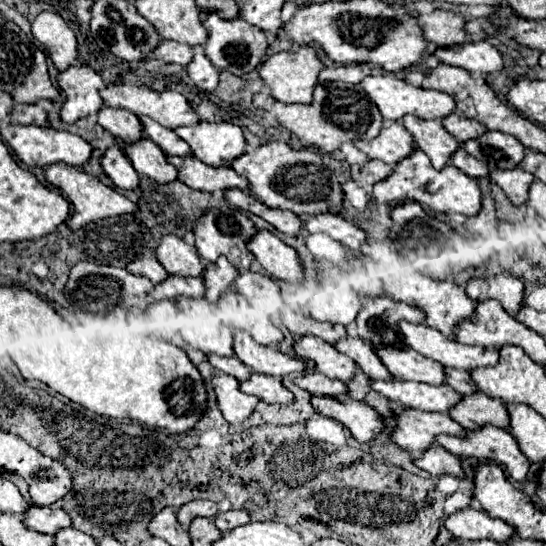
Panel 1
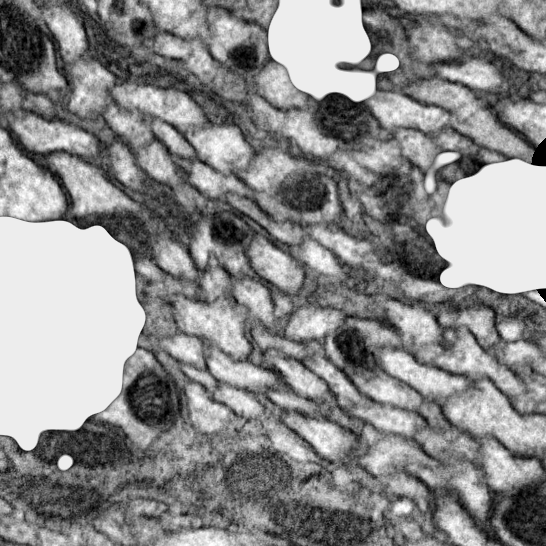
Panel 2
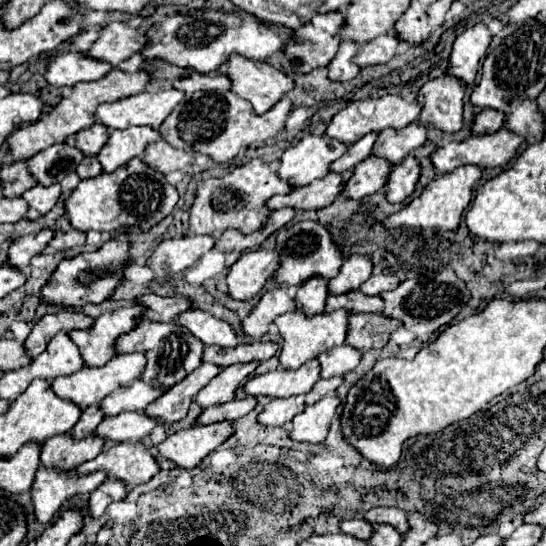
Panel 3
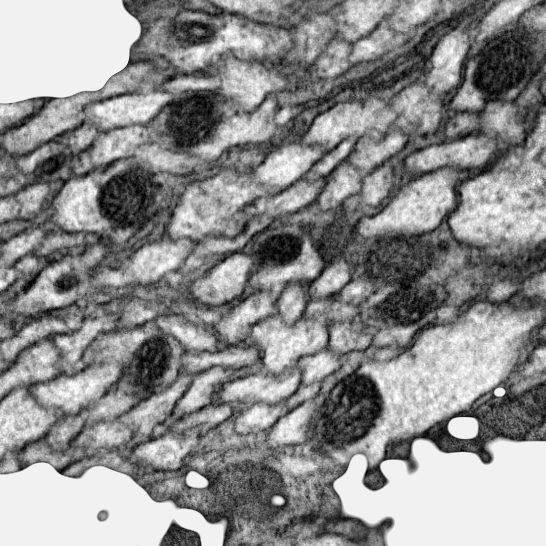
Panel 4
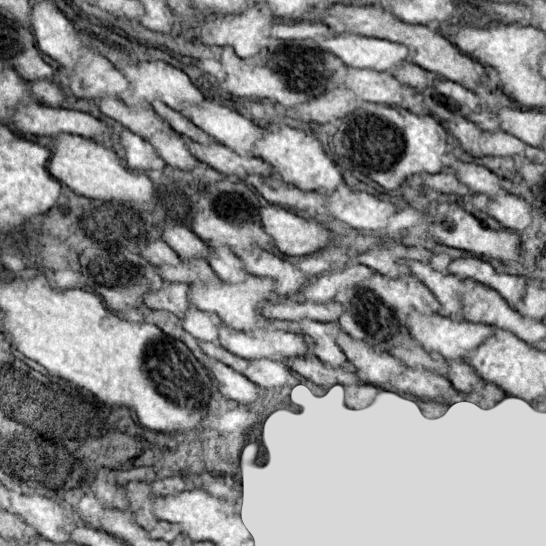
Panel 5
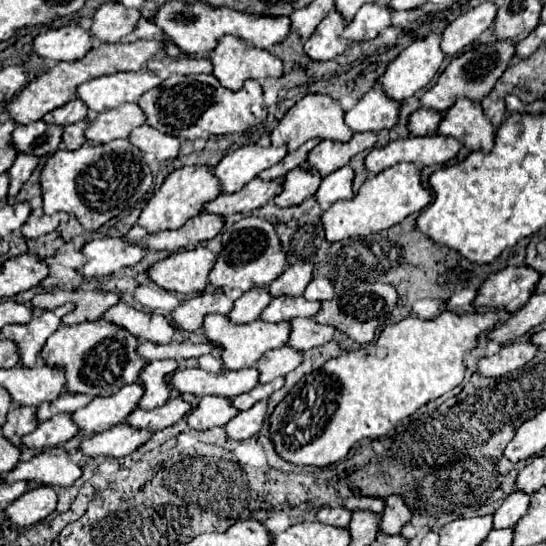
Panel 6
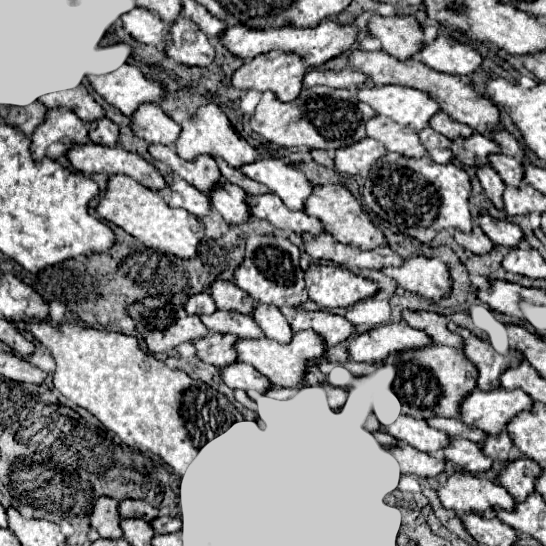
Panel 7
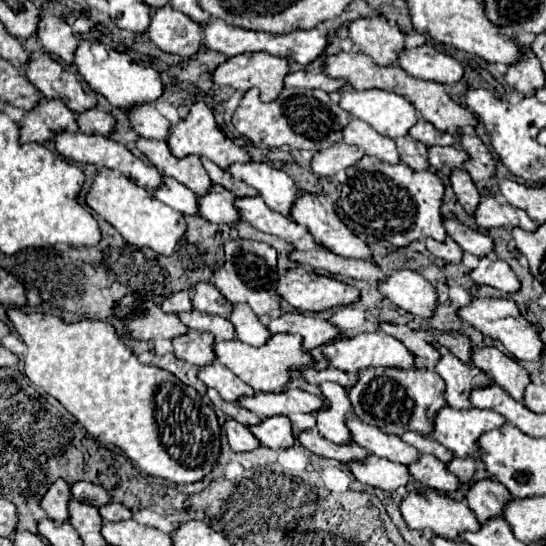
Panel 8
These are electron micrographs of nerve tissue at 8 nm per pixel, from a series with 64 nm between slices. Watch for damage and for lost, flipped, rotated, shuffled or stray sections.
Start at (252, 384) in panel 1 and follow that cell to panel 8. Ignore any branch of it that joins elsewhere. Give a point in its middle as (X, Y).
(276, 433)

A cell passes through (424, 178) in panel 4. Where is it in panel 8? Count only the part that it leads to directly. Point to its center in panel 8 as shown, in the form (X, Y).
(134, 213)

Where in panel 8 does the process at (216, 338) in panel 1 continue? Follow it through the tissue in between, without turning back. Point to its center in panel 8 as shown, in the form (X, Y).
(232, 390)

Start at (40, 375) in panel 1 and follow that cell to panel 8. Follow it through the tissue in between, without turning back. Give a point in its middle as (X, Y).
(162, 425)

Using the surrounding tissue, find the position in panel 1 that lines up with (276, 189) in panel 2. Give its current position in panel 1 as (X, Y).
(279, 184)

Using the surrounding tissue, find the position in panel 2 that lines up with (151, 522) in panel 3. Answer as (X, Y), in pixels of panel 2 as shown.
(372, 520)

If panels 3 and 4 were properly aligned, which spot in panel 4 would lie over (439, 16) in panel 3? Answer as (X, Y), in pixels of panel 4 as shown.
(421, 17)

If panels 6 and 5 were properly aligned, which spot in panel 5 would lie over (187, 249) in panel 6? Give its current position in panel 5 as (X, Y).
(295, 213)

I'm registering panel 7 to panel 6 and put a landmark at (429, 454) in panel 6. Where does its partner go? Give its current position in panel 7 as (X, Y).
(83, 461)

